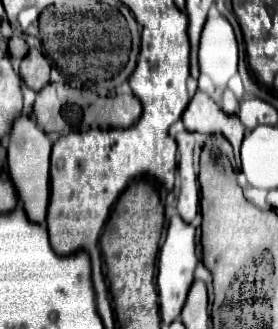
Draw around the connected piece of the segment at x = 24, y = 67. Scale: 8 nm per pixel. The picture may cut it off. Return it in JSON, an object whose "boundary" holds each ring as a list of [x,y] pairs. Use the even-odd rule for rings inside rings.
{"boundary":[[[30,49],[28,55],[22,59],[20,77],[34,91],[40,91],[50,81],[50,63],[40,49]]]}

